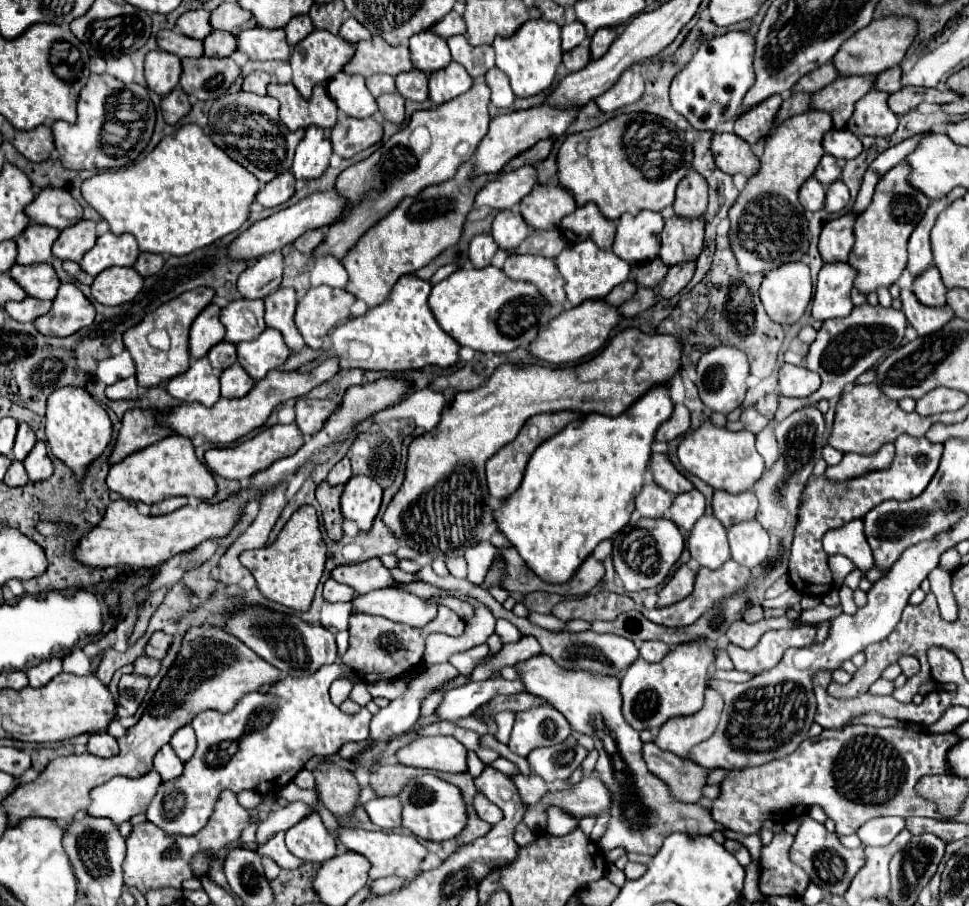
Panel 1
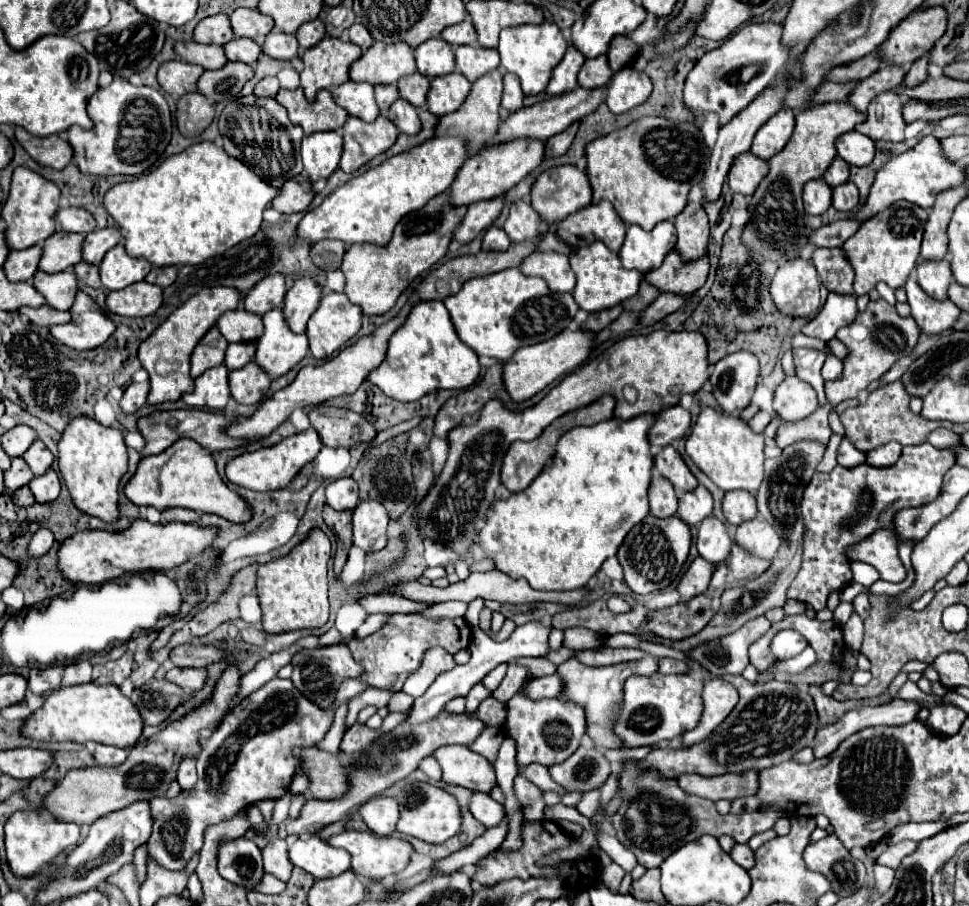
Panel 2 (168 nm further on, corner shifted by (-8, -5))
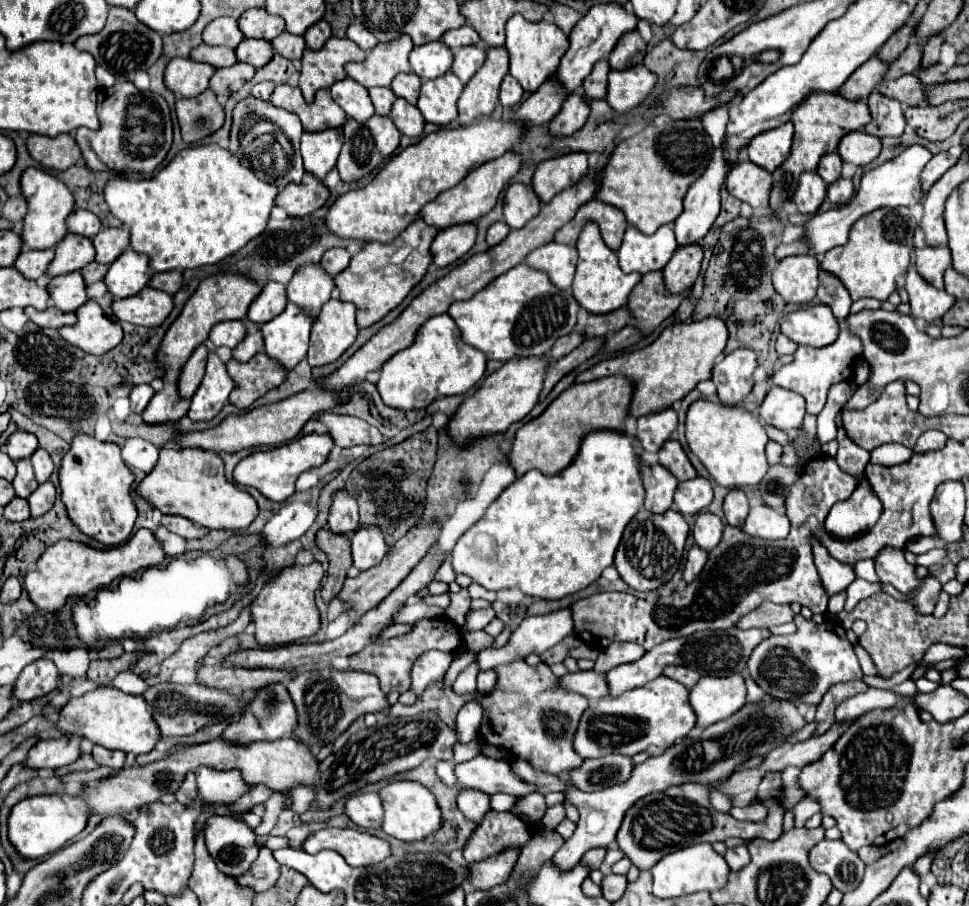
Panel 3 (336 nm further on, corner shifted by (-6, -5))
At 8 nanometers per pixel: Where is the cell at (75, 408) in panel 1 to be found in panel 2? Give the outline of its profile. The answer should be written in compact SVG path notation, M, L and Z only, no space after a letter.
M79 417L71 419L59 441L57 455L59 471L71 493L71 499L79 511L115 523L119 519L119 481L127 473L127 447L119 429L103 427L93 419Z

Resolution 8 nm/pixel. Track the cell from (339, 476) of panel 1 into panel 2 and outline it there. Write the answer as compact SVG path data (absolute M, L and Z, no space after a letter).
M351 477L337 479L327 485L327 505L335 511L353 511L359 503L357 483Z

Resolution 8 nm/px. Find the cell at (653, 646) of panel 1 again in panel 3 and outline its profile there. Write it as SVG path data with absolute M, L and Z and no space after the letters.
M669 665L669 667L665 667L663 669L663 675L667 675L667 677L671 677L671 679L677 679L679 683L683 683L687 689L691 689L697 681L699 681L699 673L695 673L695 671L691 671L691 669L687 669L687 667L675 667L675 665Z

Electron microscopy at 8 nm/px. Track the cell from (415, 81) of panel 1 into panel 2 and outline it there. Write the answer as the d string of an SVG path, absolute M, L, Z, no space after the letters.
M413 73L409 77L401 77L397 83L399 95L415 107L425 107L425 97L429 91L429 79L421 73Z

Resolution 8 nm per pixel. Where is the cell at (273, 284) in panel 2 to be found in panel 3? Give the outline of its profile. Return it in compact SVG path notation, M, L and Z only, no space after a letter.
M269 281L263 287L263 291L255 297L255 301L249 305L247 319L253 323L267 323L273 317L277 317L285 305L287 305L285 285Z

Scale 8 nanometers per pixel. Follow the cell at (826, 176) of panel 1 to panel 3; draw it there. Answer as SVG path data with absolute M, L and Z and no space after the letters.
M833 151L833 153L827 153L821 159L821 163L817 167L817 173L827 185L831 185L833 181L837 181L841 177L841 165L843 165L843 161L839 159L839 153Z

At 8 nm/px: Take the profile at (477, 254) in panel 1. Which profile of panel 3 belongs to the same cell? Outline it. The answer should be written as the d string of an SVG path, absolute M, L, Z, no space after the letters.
M503 221L493 223L493 225L489 227L489 231L487 231L487 245L489 245L489 247L493 247L493 245L501 243L501 241L507 237L507 233L509 233L509 231L511 231L511 229L509 229Z

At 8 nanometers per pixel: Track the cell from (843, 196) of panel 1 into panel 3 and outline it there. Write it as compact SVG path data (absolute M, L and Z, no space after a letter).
M837 179L827 187L827 197L833 205L845 205L853 197L853 183L851 179Z

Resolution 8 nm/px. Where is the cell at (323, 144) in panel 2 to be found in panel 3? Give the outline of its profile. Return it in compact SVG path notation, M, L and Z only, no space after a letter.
M341 129L303 133L301 157L305 163L305 171L315 175L319 181L323 181L327 171L331 171L335 167L341 147L343 147L343 131Z

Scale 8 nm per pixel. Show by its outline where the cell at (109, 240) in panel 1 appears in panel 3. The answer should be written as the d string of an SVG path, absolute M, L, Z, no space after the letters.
M123 251L111 265L105 275L105 285L113 297L129 297L139 293L151 277L147 255L135 251Z

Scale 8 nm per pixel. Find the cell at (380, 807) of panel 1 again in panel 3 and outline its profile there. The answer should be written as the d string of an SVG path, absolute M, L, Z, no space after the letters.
M355 793L347 799L345 815L363 829L379 829L383 823L383 801L377 793Z

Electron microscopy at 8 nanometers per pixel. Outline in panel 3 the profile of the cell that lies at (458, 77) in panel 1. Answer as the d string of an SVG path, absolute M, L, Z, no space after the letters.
M449 71L433 81L421 85L417 107L425 121L435 125L449 125L457 119L457 99L463 91L463 83Z

